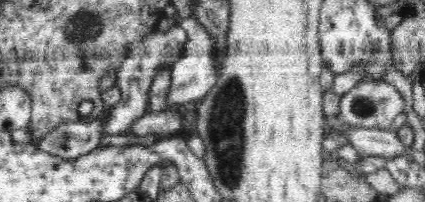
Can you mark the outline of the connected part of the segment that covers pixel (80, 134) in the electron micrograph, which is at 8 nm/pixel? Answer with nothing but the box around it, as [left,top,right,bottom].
[36,117,104,159]

